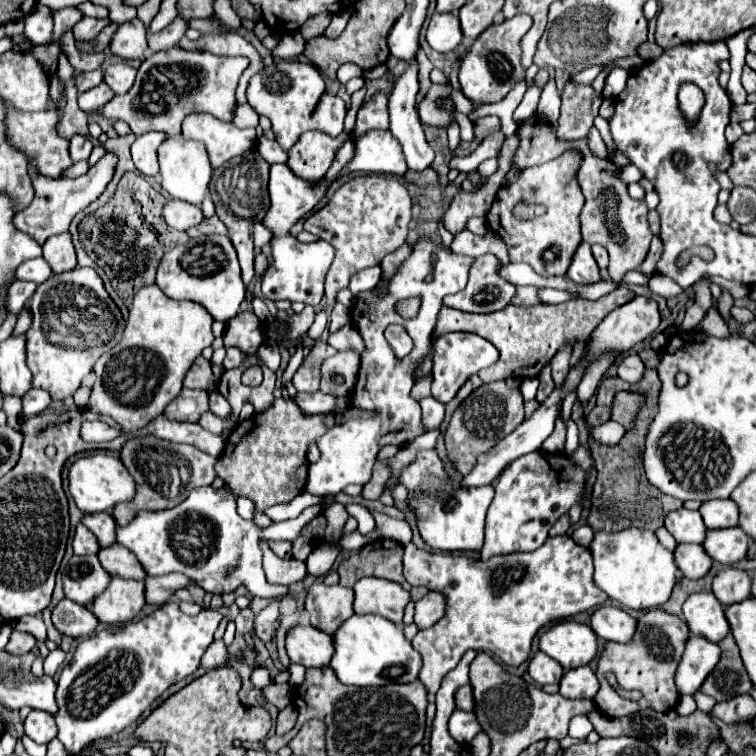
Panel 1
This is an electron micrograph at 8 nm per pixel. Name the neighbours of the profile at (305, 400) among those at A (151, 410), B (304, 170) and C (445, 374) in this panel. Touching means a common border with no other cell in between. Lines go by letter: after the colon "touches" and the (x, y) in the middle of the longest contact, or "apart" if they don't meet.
A: apart
B: apart
C: apart

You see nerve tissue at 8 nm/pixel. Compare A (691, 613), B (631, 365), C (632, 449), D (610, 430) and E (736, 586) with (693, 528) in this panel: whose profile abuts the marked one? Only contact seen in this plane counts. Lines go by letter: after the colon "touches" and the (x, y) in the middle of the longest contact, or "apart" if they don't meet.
A: apart
B: apart
C: touches (668, 513)
D: apart
E: apart

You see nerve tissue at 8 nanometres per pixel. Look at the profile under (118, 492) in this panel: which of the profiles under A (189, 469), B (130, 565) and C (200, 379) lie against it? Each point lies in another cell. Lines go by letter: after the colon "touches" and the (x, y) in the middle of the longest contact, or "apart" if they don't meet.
A: touches (133, 481)
B: apart
C: apart

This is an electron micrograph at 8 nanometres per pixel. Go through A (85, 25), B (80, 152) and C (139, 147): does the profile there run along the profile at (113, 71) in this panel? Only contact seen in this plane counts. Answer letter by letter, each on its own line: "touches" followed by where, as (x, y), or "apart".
A: apart
B: apart
C: apart

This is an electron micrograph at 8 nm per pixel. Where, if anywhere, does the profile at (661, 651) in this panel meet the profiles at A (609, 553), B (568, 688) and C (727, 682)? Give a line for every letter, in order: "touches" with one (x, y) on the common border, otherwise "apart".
A: touches (653, 607)
B: touches (598, 684)
C: apart

